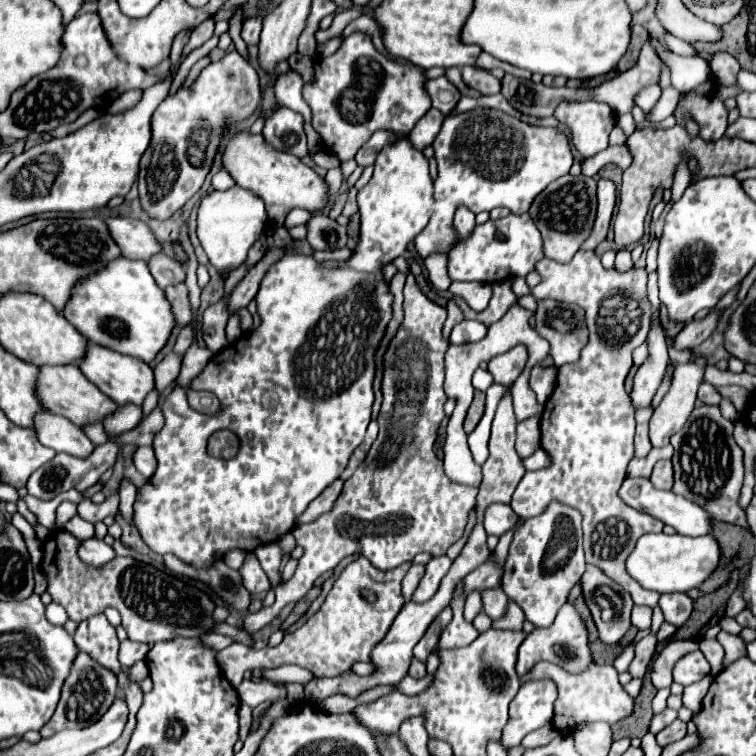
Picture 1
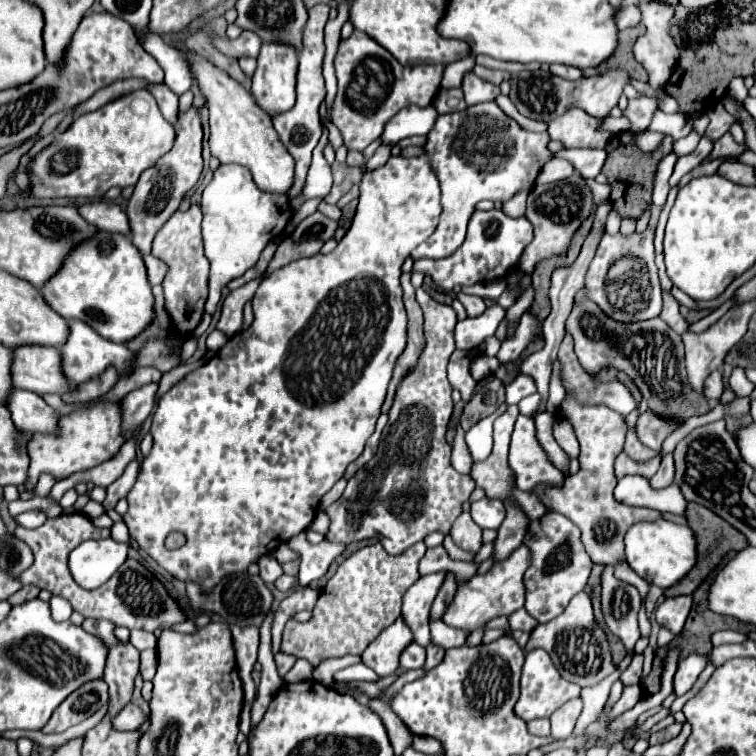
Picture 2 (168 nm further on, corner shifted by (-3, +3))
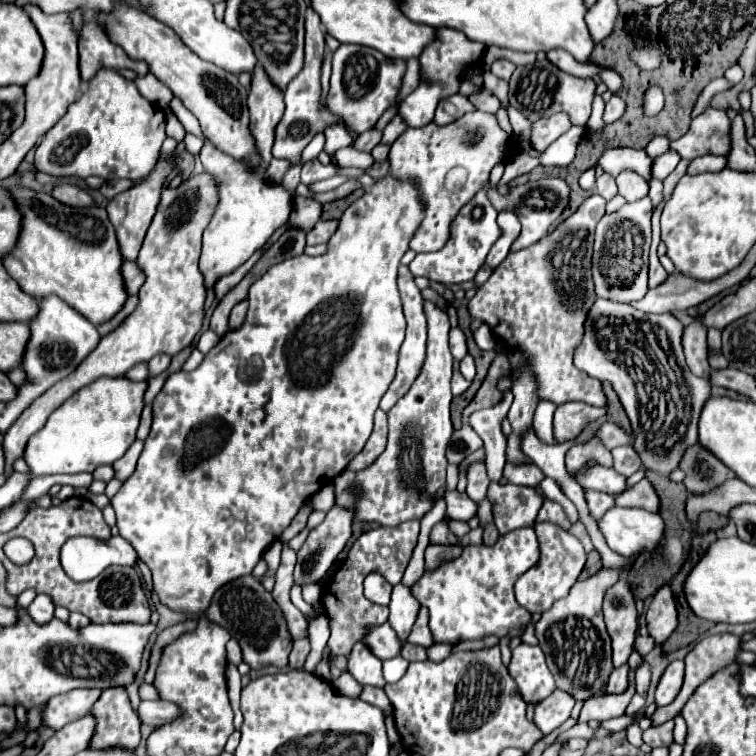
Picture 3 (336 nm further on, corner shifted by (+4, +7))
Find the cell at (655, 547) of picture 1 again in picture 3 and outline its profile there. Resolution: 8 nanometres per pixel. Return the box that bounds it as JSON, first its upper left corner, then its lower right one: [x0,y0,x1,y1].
[598,506,664,558]

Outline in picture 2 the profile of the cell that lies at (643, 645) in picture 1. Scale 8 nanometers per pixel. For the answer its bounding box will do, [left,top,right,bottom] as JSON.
[621,654,643,686]

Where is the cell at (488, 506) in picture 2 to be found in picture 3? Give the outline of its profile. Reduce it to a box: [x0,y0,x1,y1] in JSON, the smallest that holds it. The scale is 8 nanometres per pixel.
[444,490,478,522]

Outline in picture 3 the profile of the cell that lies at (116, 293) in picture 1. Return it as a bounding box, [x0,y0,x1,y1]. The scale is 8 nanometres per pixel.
[4,186,128,326]

